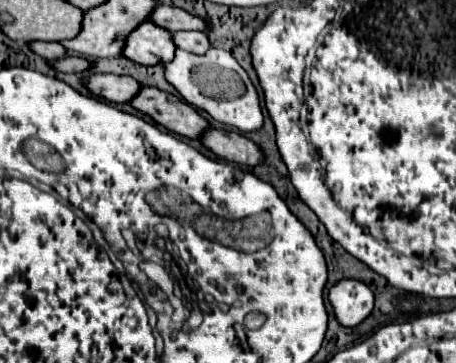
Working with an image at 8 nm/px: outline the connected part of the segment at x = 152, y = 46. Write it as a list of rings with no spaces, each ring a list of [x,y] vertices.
[[[145,21],[141,27],[135,27],[135,31],[129,33],[129,39],[125,39],[123,57],[139,65],[165,65],[173,59],[173,53],[175,45],[171,33],[151,21]]]

